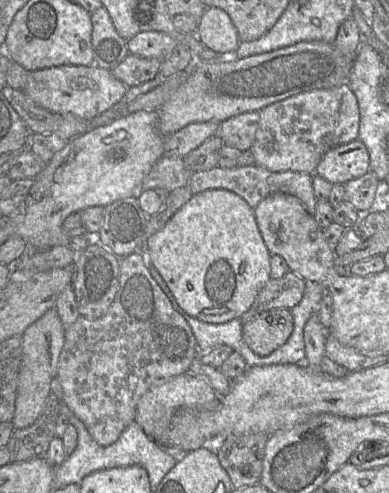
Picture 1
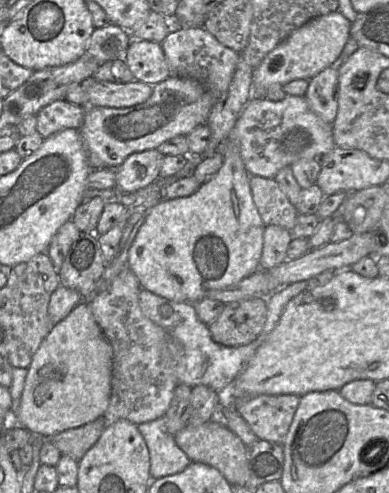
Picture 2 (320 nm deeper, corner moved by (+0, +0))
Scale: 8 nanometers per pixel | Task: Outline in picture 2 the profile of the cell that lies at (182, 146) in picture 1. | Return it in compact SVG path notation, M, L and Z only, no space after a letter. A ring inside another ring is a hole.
M145 150L129 155L116 169L116 186L119 193L134 193L160 177L164 156L157 150Z

